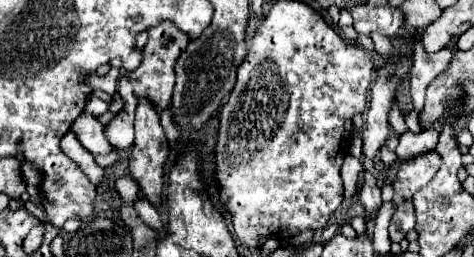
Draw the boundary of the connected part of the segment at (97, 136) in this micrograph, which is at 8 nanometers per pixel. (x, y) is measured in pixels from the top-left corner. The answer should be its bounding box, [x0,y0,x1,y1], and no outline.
[71,111,113,155]

